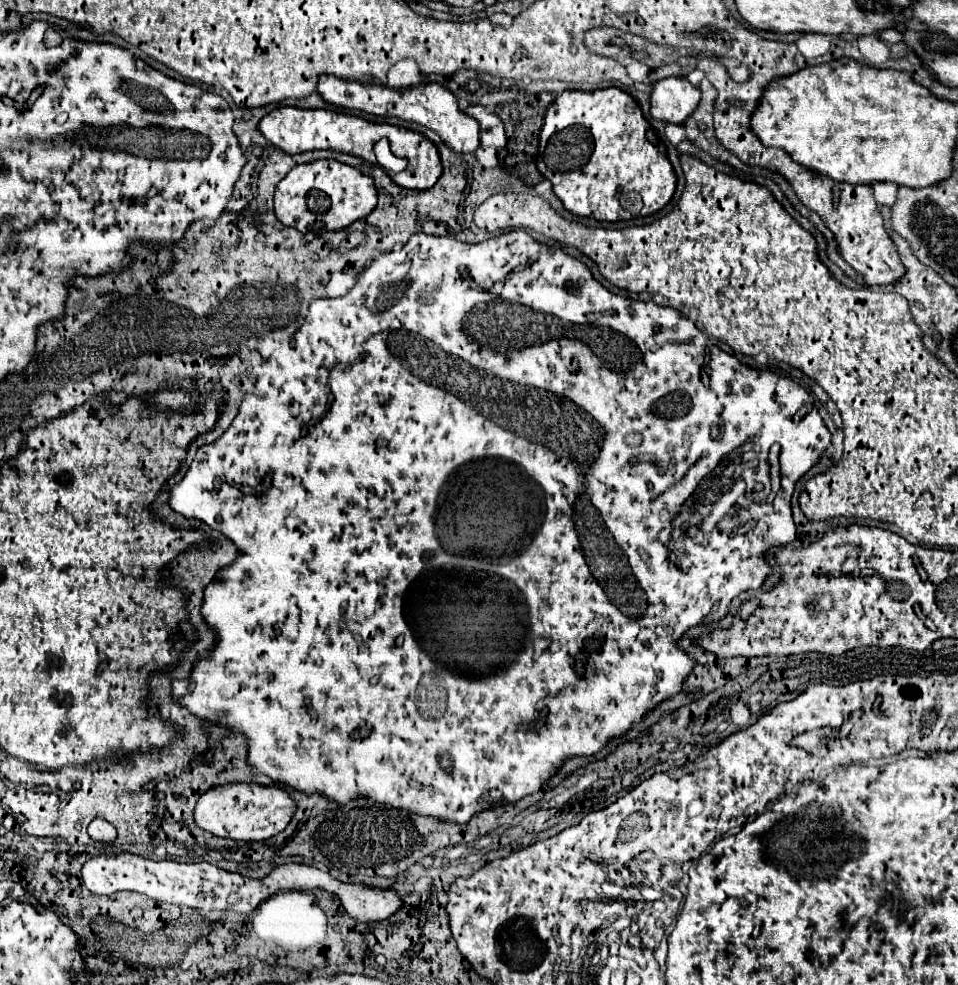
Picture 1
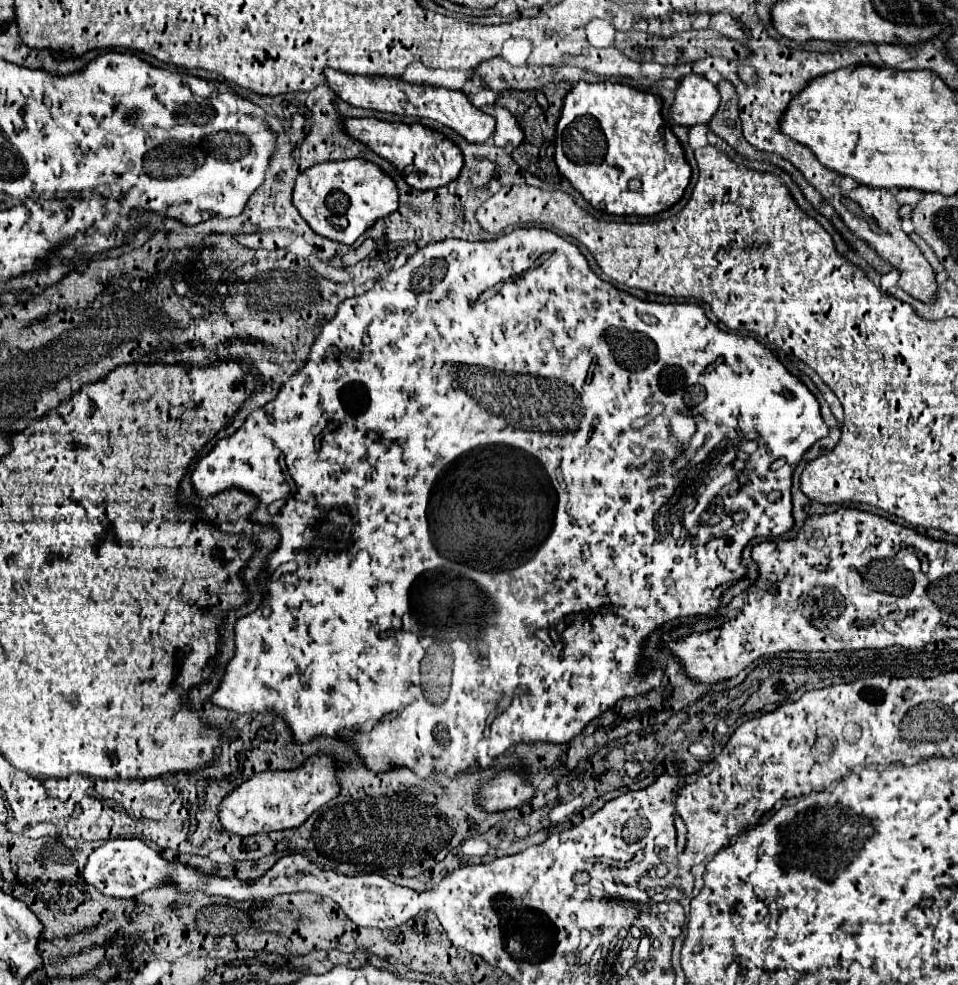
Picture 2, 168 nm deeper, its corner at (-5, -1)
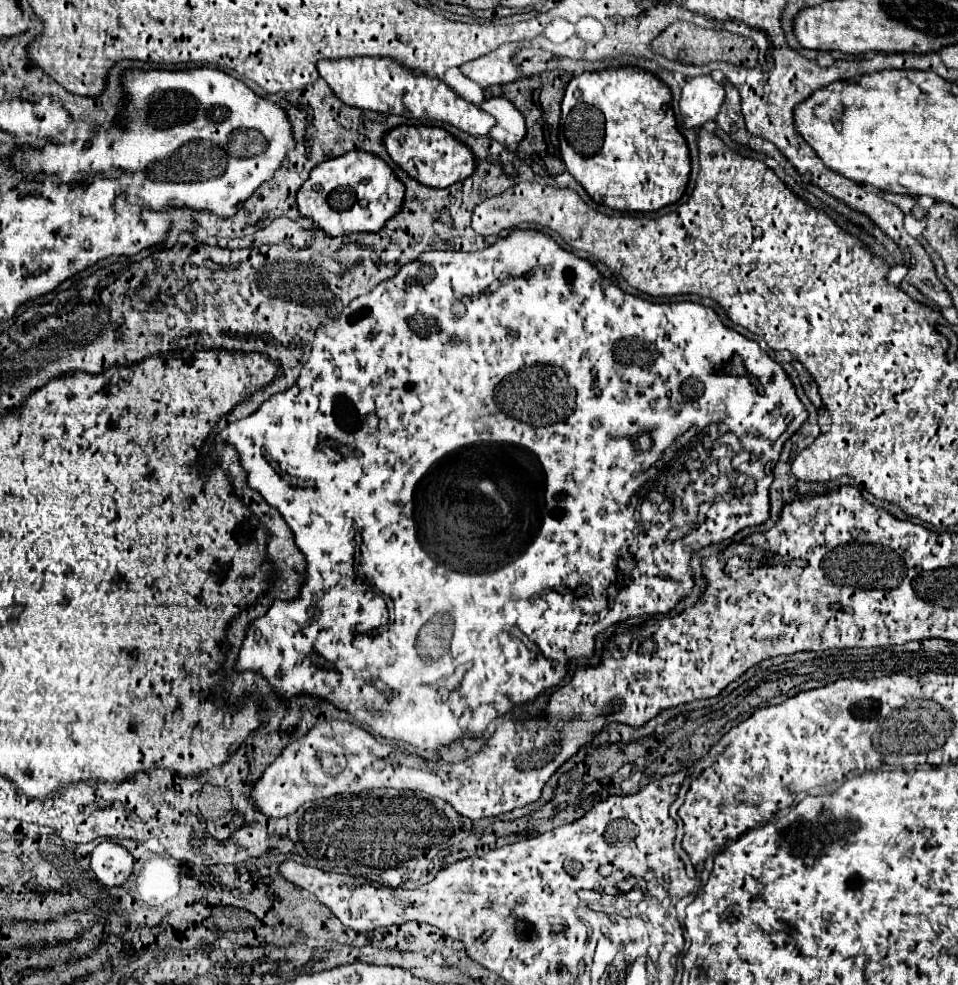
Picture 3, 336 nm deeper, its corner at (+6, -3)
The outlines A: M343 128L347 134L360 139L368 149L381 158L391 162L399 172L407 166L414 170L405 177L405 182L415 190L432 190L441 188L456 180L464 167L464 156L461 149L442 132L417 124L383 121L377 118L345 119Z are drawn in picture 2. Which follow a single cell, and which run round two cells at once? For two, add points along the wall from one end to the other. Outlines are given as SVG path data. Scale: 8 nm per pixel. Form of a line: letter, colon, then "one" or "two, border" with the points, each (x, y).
A: one

